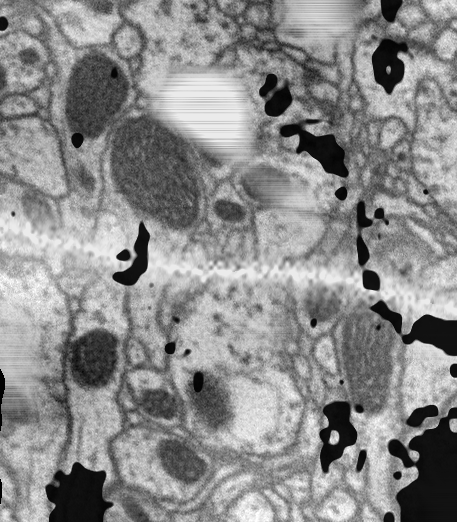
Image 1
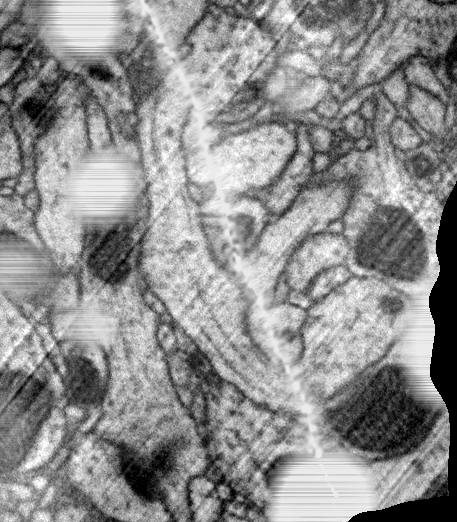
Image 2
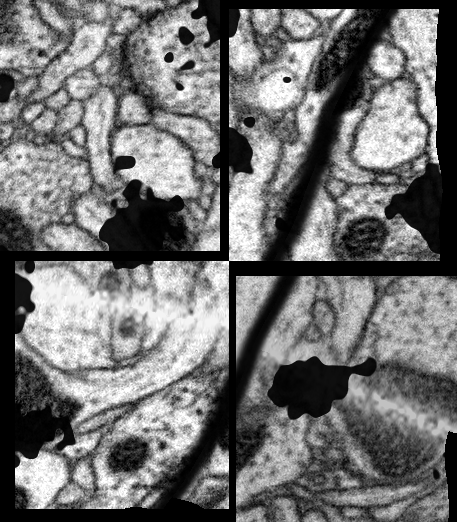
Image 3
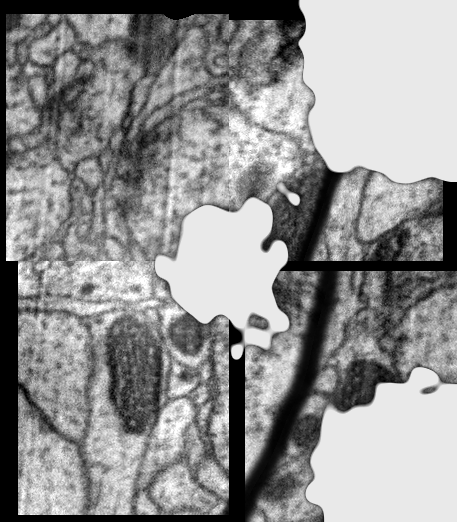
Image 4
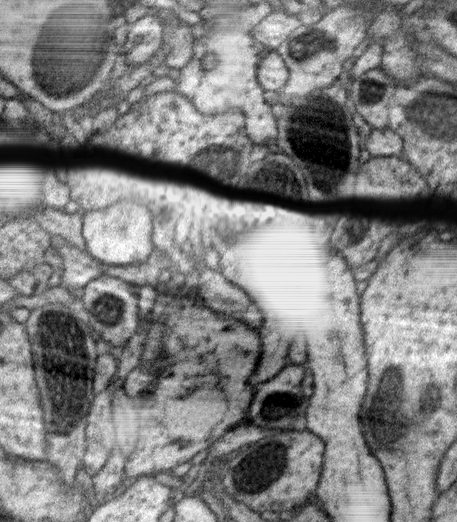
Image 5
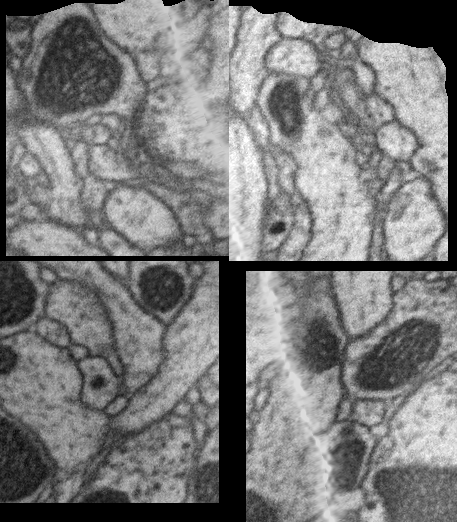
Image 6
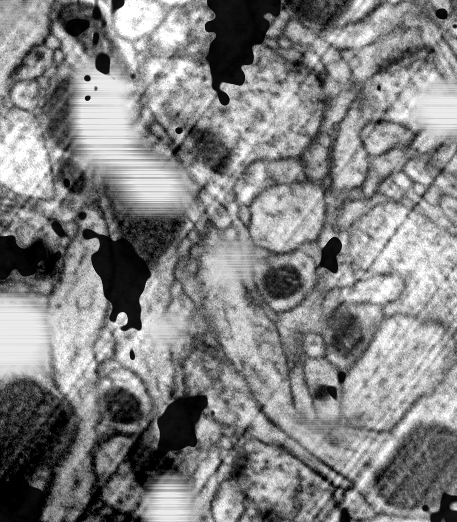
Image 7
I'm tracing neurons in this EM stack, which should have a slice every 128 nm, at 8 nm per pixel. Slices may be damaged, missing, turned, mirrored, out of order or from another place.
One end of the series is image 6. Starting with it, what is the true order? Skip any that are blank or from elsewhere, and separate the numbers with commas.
6, 2, 3, 7, 5, 1, 4

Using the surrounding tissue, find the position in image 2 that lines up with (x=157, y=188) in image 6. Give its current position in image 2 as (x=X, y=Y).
(x=241, y=119)

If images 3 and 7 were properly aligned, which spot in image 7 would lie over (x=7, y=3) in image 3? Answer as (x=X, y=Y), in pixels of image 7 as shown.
(x=435, y=61)

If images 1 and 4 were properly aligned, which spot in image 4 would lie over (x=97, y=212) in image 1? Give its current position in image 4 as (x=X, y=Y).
(x=333, y=255)

